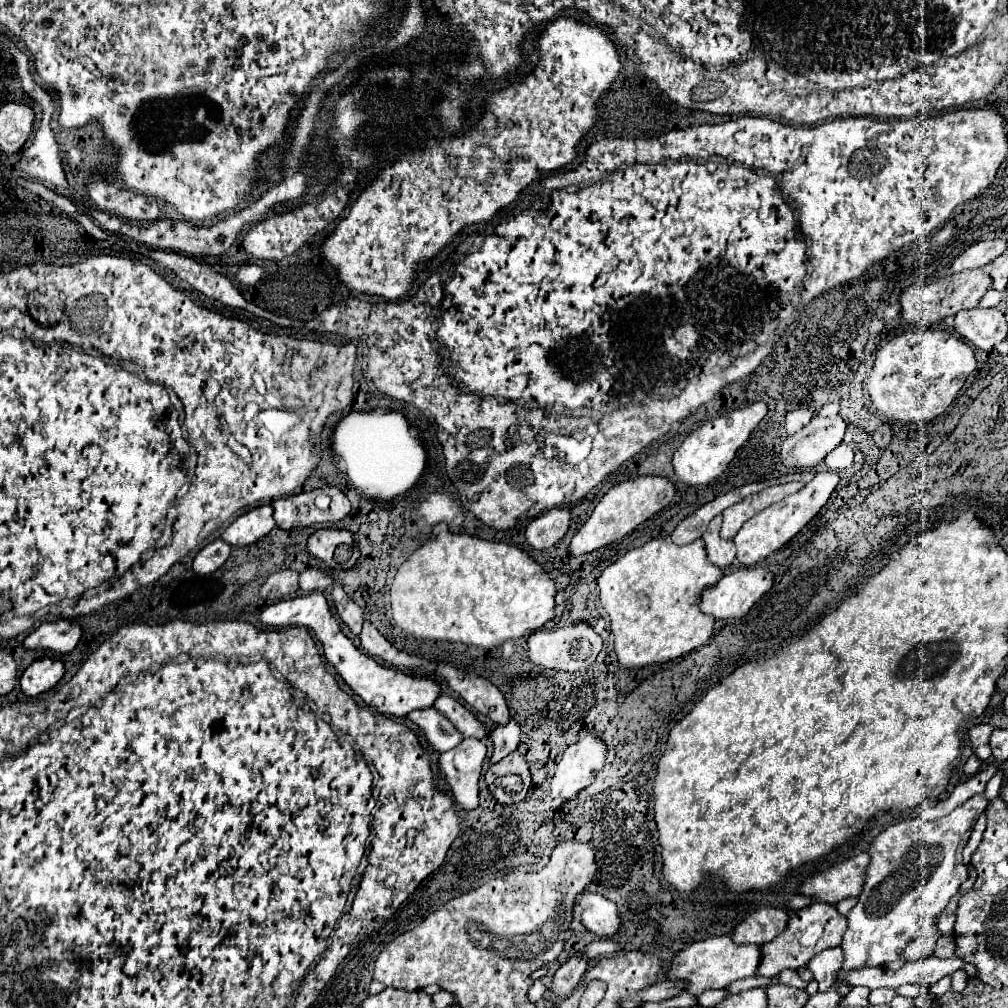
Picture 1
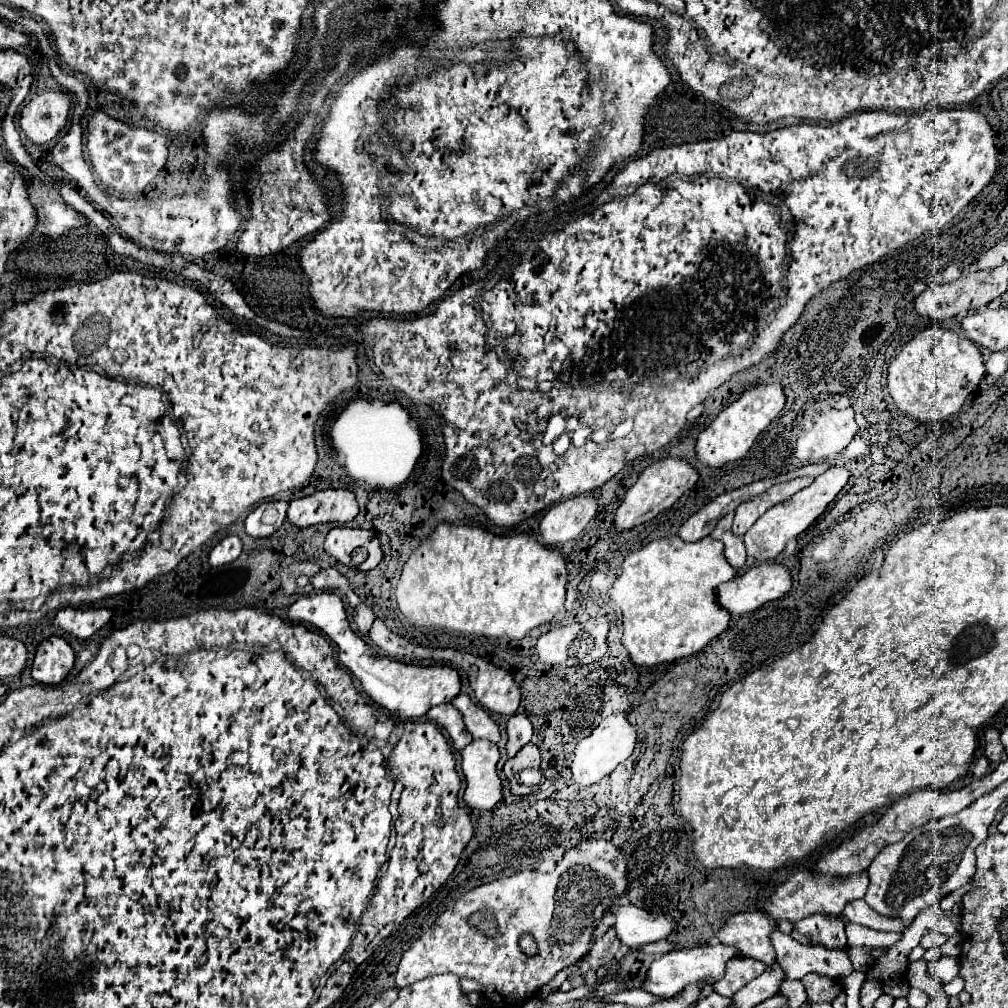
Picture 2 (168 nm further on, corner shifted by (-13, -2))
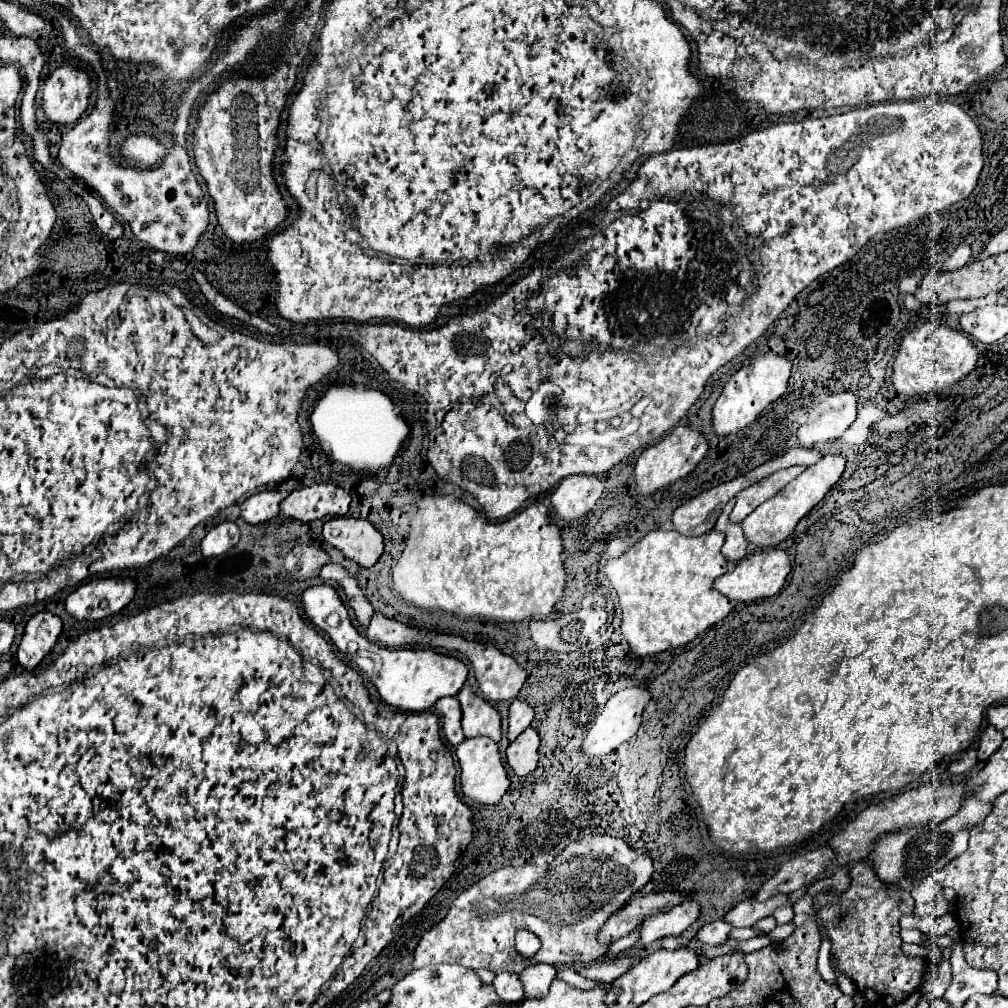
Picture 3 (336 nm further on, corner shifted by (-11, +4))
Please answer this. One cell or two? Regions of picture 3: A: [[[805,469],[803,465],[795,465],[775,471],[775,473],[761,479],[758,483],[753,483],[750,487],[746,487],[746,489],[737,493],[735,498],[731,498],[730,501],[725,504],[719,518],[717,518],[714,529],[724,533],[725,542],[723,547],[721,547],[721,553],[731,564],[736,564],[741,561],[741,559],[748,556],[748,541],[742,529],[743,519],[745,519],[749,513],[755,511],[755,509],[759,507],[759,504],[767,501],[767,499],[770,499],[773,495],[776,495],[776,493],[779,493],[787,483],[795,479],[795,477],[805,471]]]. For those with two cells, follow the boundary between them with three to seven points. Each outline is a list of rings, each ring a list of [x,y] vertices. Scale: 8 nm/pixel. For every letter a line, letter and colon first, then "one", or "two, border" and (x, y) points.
A: two, border (735, 498), (735, 503), (729, 513), (729, 519), (732, 522), (741, 524)

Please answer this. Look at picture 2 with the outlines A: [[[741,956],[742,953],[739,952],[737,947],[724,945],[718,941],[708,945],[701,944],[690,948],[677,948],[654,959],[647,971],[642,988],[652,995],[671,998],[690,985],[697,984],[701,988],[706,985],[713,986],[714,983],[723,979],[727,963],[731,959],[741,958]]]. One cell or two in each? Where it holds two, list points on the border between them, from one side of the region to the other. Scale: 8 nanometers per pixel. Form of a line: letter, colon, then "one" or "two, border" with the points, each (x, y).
A: one

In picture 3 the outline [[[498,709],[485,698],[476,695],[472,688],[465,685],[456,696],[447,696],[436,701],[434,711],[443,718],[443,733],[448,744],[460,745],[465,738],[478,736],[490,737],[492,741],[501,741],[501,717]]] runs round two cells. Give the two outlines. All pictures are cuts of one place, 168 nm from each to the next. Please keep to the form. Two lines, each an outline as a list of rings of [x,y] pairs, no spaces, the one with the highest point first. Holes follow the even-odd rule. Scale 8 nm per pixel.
[[[465,685],[456,695],[462,709],[462,731],[464,737],[490,737],[492,741],[501,741],[501,717],[498,709],[485,698],[476,695],[472,688]]]
[[[447,696],[436,701],[434,711],[443,718],[443,733],[448,744],[460,745],[466,738],[462,731],[462,709],[459,698]]]

